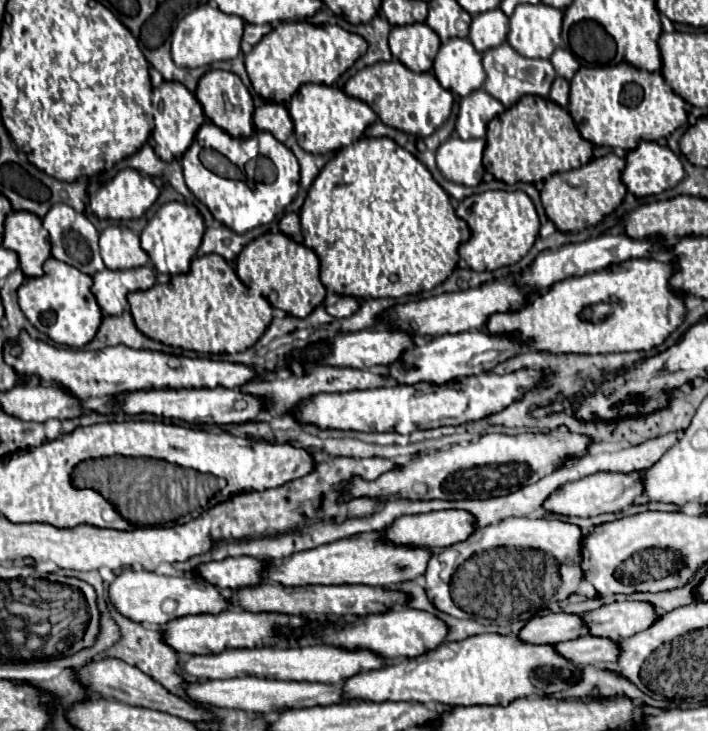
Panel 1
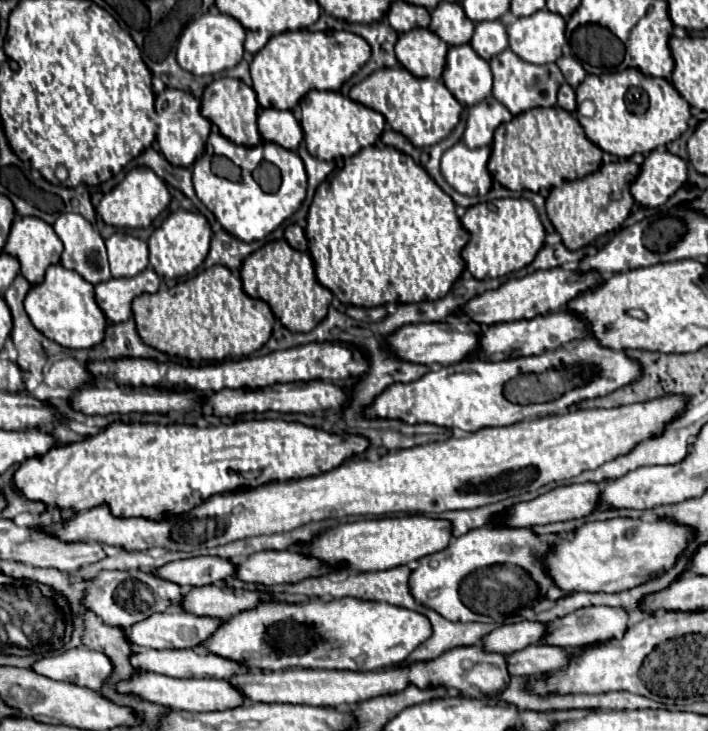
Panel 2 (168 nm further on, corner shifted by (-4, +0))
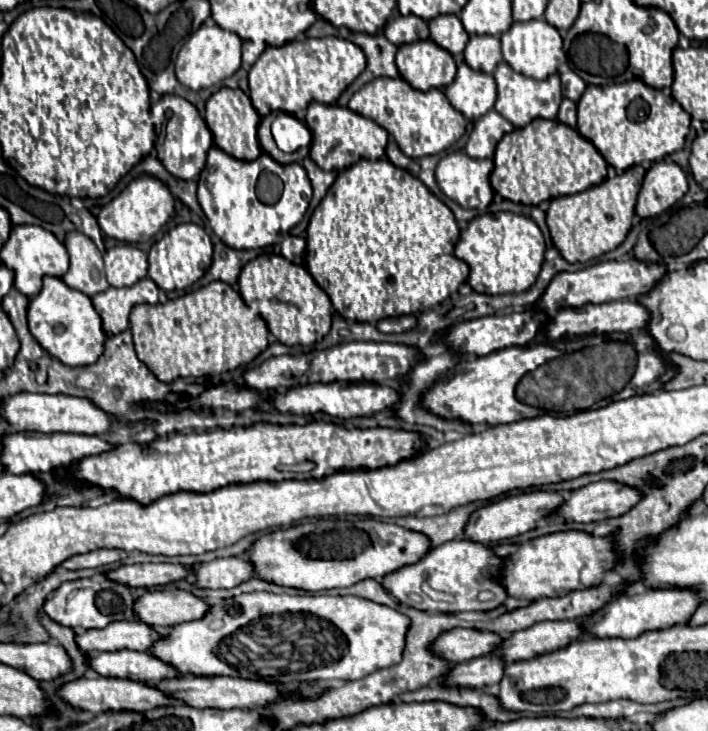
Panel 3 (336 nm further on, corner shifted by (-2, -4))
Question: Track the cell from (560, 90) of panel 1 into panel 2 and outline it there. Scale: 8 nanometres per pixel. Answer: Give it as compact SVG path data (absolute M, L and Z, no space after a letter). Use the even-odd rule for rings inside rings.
M568 83L560 85L560 91L558 91L558 107L562 107L568 113L576 113L576 95L574 95L574 89Z

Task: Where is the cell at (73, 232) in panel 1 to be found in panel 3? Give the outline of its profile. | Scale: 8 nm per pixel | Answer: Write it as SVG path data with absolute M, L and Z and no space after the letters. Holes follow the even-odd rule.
M70 231L66 233L64 245L70 255L70 269L62 277L64 283L72 289L86 293L88 297L106 291L110 285L104 275L102 253L96 249L92 239L88 239L80 231Z

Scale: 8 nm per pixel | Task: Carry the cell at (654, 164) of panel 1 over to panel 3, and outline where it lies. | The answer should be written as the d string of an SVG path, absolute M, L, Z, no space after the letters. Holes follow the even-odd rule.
M658 161L646 171L636 201L636 213L640 217L656 217L672 207L686 191L688 181L680 165L674 161Z

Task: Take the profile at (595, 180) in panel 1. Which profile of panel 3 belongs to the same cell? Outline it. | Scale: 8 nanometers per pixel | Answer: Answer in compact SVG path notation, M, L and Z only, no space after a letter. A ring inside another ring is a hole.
M632 167L622 175L606 177L602 183L582 193L554 197L546 211L552 241L568 263L586 263L606 251L616 249L632 227L636 195L644 179L644 167Z

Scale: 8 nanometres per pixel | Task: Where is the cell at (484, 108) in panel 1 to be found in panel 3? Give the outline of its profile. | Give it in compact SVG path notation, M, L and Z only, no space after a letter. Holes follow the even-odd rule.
M490 109L486 115L474 121L474 131L466 143L466 153L474 159L488 159L494 155L496 143L502 139L502 135L510 131L514 131L514 125Z

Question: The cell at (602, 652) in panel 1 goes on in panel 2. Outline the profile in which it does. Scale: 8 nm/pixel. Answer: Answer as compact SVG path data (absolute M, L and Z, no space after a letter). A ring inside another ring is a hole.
M530 645L522 651L514 651L504 657L510 675L514 677L530 677L536 673L552 673L562 669L570 655L560 647L548 645Z

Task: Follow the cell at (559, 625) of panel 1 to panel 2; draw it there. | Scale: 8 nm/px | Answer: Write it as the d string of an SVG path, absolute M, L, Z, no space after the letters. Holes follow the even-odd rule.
M520 621L512 625L502 625L484 637L482 649L490 653L510 655L514 651L538 643L544 633L546 633L546 625L538 621Z

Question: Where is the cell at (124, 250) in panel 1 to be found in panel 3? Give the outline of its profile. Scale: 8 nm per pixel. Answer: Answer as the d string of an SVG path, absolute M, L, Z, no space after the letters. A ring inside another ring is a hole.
M114 245L104 253L106 277L112 287L130 287L148 275L146 253L130 245Z

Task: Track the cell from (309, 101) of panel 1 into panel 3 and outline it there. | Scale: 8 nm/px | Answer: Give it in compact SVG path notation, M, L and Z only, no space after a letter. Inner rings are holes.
M310 103L306 109L306 127L312 133L310 159L324 171L342 171L360 159L382 159L388 143L388 131L376 125L372 119L362 117L348 107Z

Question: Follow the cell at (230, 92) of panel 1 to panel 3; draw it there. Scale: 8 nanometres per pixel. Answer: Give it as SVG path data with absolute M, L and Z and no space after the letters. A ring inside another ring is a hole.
M222 87L214 95L210 95L210 99L206 101L204 119L214 135L214 143L222 151L228 151L228 155L236 155L236 159L256 159L256 155L262 153L262 147L258 143L258 135L256 135L260 115L256 113L250 97L242 89Z

